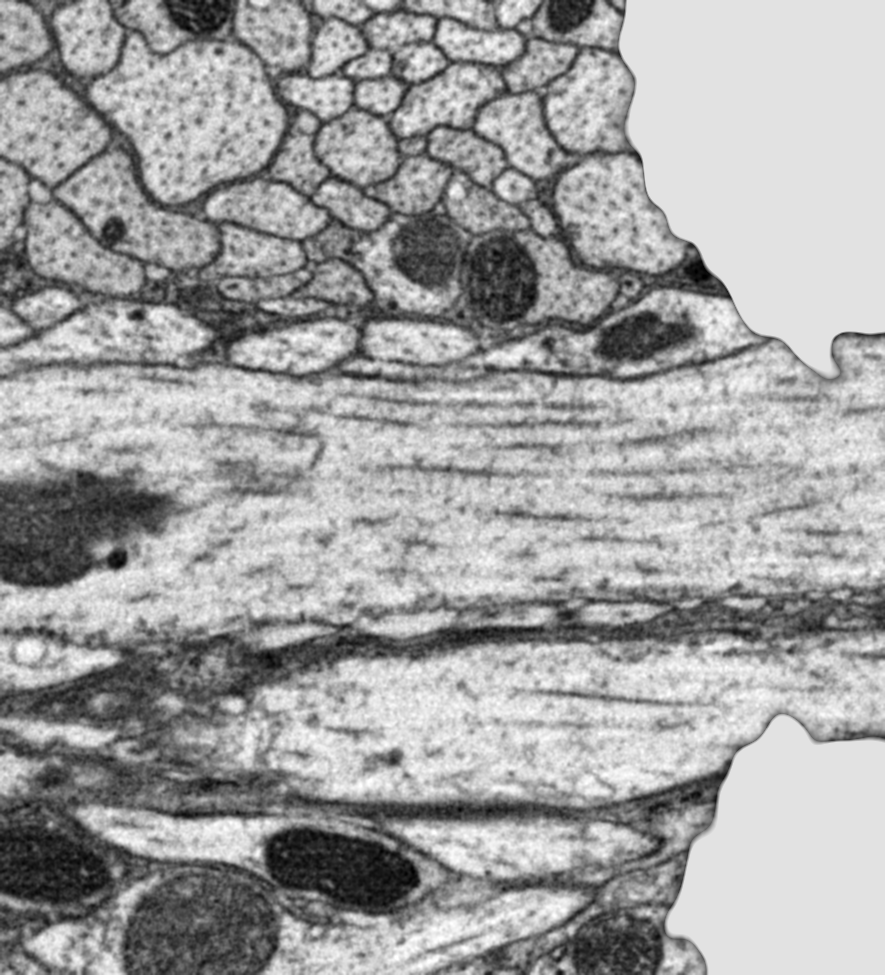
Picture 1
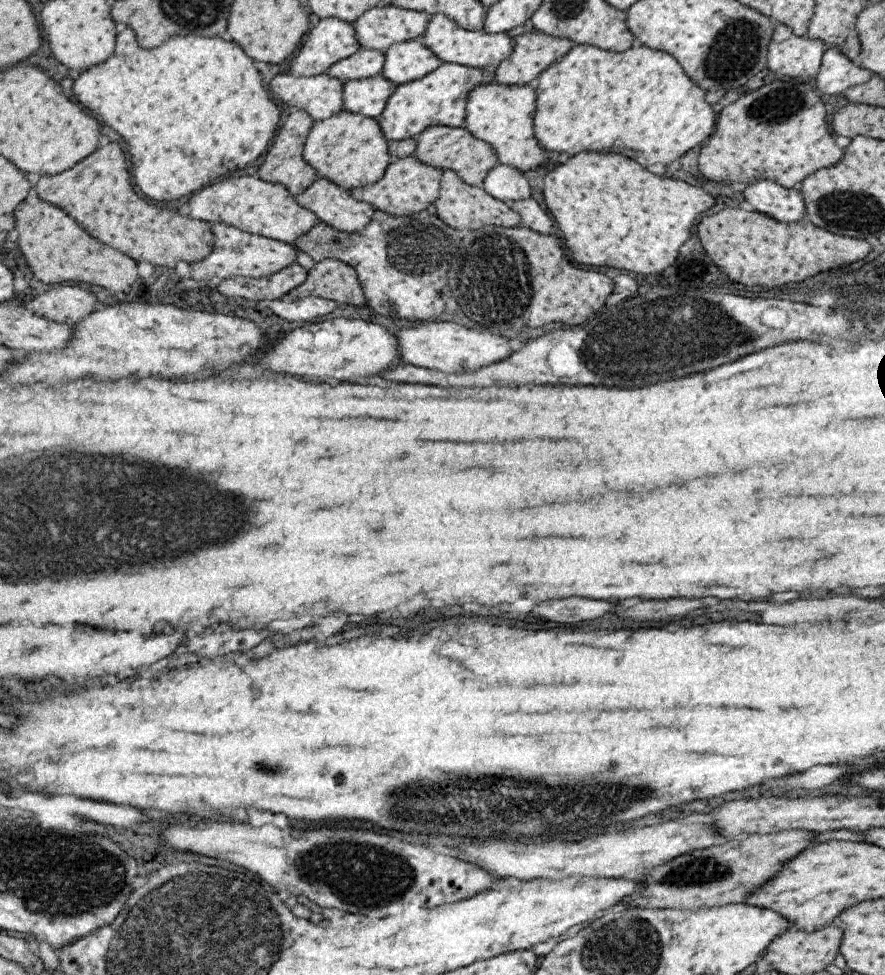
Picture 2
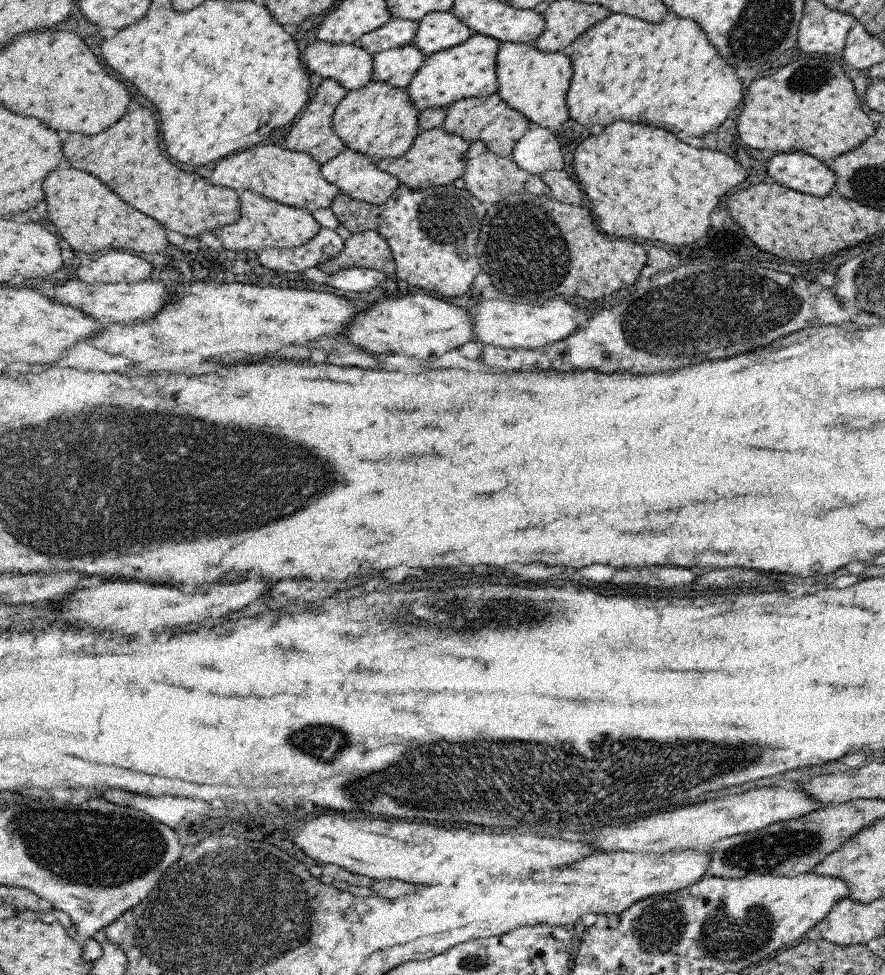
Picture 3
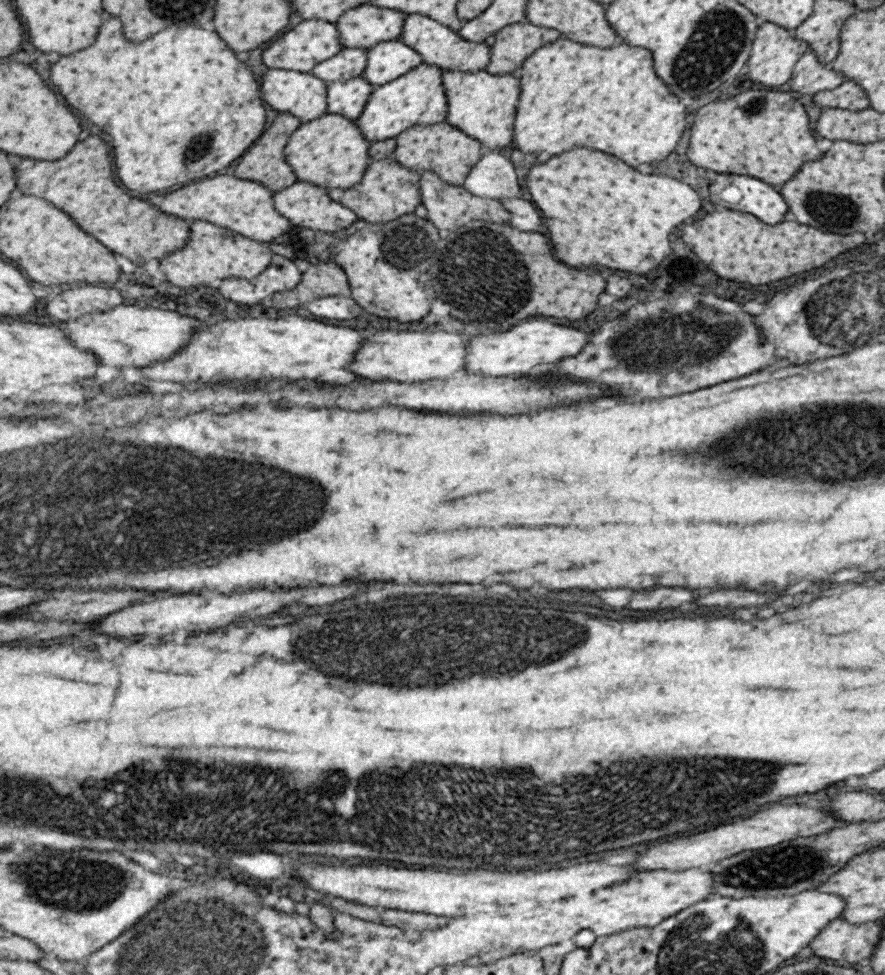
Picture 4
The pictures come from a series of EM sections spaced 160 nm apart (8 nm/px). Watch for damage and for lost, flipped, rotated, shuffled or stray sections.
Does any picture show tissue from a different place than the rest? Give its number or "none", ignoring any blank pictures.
none

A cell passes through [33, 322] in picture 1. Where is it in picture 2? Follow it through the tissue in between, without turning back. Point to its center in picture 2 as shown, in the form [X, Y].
[69, 304]

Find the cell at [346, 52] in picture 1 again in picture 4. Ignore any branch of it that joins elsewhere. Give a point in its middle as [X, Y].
[315, 41]

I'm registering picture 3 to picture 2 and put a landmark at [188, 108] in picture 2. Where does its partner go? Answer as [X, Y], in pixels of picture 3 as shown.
[228, 77]

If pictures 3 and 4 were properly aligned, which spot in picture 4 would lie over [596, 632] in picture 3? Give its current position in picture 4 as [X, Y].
[561, 660]

